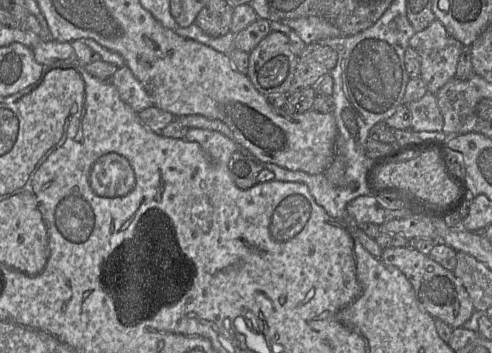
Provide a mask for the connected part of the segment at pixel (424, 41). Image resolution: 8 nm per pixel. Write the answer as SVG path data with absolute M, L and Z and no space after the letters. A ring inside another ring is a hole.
M438 19L426 29L416 32L410 39L409 47L419 54L420 78L429 93L436 94L447 82L455 78L464 46L447 32Z

